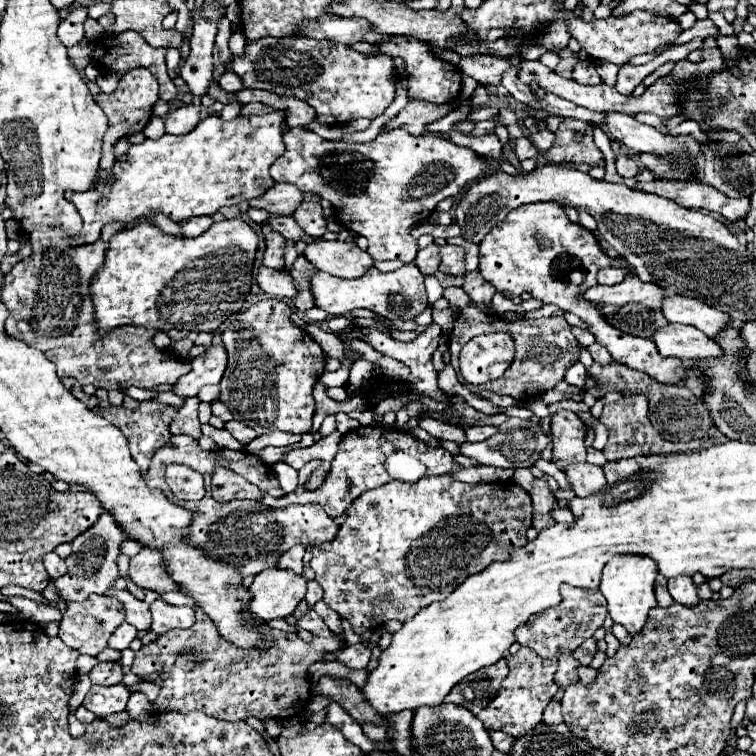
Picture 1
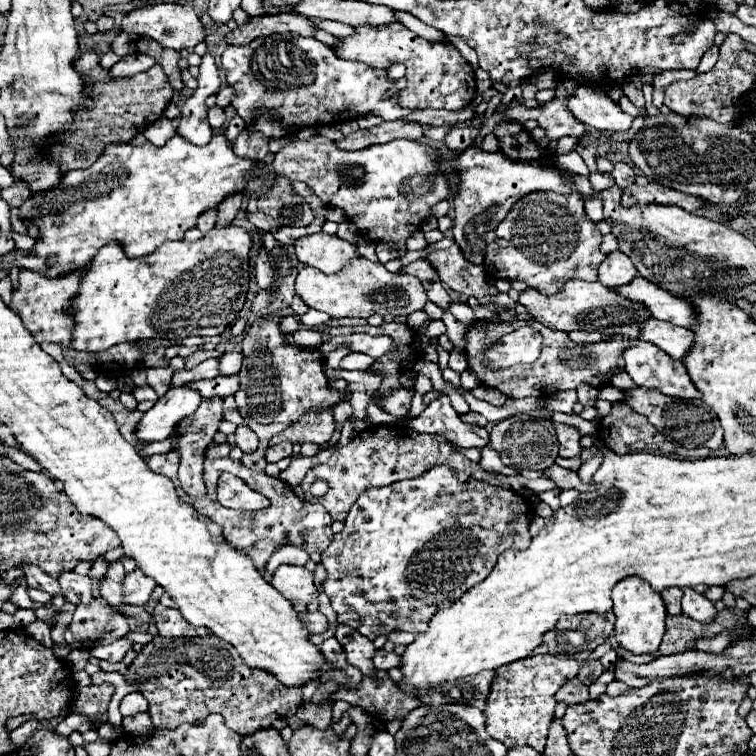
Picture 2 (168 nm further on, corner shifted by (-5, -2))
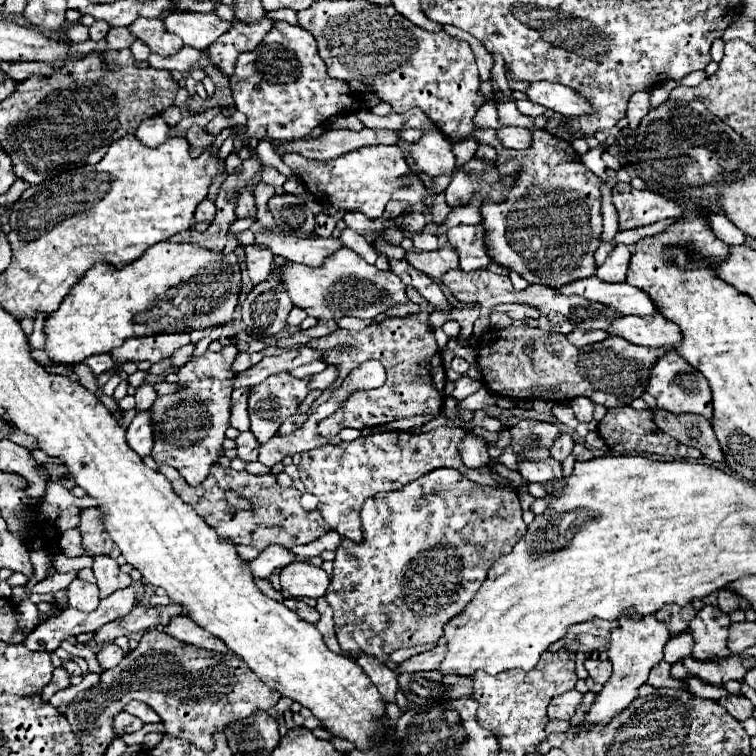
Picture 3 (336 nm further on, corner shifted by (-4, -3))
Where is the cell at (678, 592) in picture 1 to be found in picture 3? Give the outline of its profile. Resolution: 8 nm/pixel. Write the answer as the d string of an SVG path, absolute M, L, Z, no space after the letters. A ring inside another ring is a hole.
M704 606L696 612L696 618L690 622L690 632L696 640L694 658L708 658L708 656L728 656L730 650L726 646L728 640L728 626L730 616L724 614L716 606Z

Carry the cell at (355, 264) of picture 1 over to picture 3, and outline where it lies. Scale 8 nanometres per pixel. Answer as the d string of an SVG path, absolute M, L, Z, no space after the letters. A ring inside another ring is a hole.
M264 230L256 234L260 246L268 246L274 254L284 256L290 262L300 262L306 266L320 266L332 252L342 248L342 242L334 236L330 238L296 238L278 234L274 230Z

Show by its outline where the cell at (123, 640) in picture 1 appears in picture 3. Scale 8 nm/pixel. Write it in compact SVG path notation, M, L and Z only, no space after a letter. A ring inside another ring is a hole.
M110 644L110 646L102 648L102 650L96 654L96 658L98 658L100 666L102 666L104 670L108 670L108 668L114 668L114 666L124 658L124 652L122 652L120 646Z

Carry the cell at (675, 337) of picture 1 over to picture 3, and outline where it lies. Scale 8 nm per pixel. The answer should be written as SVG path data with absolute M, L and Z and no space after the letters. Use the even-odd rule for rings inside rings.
M620 316L616 322L612 322L610 334L650 348L676 348L682 342L680 328L664 316Z

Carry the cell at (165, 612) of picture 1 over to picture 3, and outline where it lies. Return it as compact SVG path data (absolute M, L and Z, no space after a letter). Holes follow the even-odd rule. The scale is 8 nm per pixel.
M174 616L168 626L166 626L166 634L170 634L172 638L180 640L180 642L188 642L194 644L198 648L206 648L206 650L216 650L216 652L226 652L226 644L222 640L216 640L214 636L208 636L208 632L200 630L196 624L192 624L192 620L188 620L186 616Z

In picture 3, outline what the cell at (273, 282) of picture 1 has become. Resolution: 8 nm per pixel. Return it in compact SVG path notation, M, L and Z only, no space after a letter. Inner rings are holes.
M250 230L242 232L238 242L246 250L246 264L248 264L248 272L250 272L252 284L264 282L270 276L270 272L272 272L272 258L274 258L274 254L266 246L256 244L256 238L254 238L254 234Z

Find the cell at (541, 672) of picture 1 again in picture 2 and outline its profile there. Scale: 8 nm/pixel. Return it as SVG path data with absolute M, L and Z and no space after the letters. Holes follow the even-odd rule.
M549 653L509 663L509 667L499 667L491 683L487 705L483 709L487 733L493 739L501 741L507 749L529 745L543 754L549 723L553 721L553 711L555 711L553 695L561 685L575 679L577 673L579 673L579 663L575 659L557 659Z

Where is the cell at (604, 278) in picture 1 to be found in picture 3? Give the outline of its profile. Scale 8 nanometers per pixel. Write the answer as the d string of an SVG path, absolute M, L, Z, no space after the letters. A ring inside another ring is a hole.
M616 244L604 264L596 270L596 276L606 282L624 282L630 266L630 248L624 244Z

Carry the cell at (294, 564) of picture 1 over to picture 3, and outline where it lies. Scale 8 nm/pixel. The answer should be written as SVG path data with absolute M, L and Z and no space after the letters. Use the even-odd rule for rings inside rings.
M272 544L266 550L262 550L256 560L250 562L252 564L252 574L256 578L270 578L270 574L278 572L280 568L288 566L294 560L296 560L296 556L288 548L284 548L280 544Z

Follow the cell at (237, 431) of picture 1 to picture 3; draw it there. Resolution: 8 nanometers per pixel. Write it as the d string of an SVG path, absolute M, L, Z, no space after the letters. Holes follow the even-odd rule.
M240 432L240 436L236 438L236 452L244 462L258 460L258 448L260 442L252 436L252 432Z

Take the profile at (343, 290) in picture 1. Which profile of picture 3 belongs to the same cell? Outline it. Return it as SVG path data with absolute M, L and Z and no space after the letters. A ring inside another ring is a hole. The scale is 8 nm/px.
M340 248L340 252L328 256L320 268L310 268L296 262L288 264L280 270L280 278L284 280L292 304L304 308L308 316L314 316L318 320L340 320L342 316L372 320L378 314L386 312L390 306L410 302L406 296L406 286L396 274L390 270L378 270L348 248Z

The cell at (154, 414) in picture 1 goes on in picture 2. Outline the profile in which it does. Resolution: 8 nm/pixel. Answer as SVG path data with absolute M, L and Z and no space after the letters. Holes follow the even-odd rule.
M105 397L105 399L99 399L99 403L103 405L103 407L107 407L111 413L113 413L113 417L115 417L115 421L117 421L117 425L119 425L119 431L121 431L121 435L131 443L131 445L139 445L137 443L137 439L135 439L135 425L139 423L139 419L141 419L141 411L137 411L137 409L127 409L127 407L123 407L117 399L111 399L111 397Z

